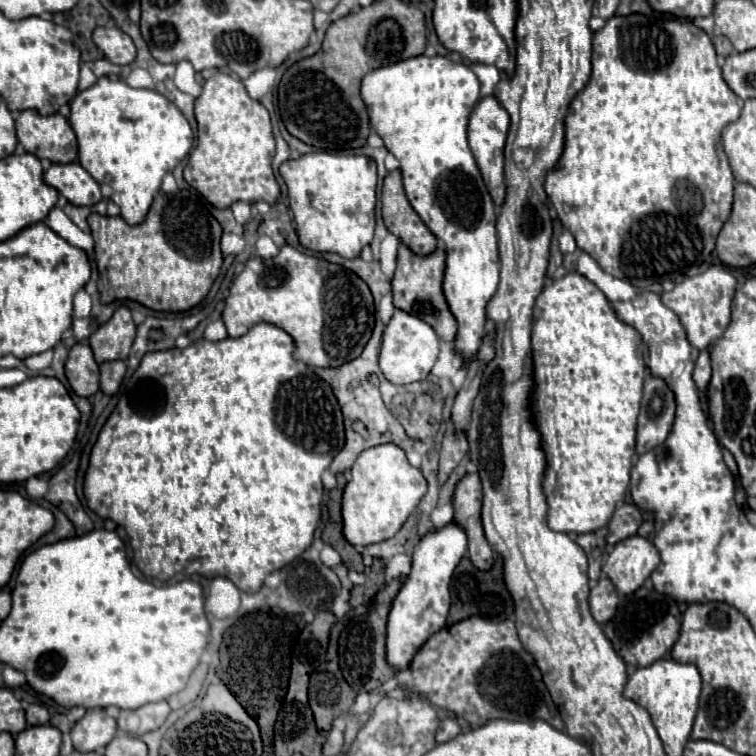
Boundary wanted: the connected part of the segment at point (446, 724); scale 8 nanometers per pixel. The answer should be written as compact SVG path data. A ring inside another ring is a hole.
M445 718L437 730L437 742L447 742L453 740L461 732L461 726L457 724L455 718Z

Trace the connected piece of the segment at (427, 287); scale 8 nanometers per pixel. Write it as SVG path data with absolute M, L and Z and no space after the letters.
M401 244L399 254L397 254L397 270L391 280L391 286L393 286L391 292L393 292L395 308L413 314L419 320L425 320L439 334L439 338L443 342L453 342L455 334L457 334L457 322L449 310L443 290L441 290L443 270L445 270L445 248L443 246L437 248L435 252L431 252L429 256L417 256L405 244Z

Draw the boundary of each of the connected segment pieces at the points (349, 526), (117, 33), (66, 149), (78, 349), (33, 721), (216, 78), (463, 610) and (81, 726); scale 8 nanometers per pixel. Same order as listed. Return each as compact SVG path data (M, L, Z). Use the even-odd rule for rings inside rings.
M379 444L361 452L351 468L351 480L343 490L343 534L351 546L383 542L403 526L407 516L427 492L421 470L413 468L405 452L395 444Z
M99 26L93 32L93 42L97 48L105 54L105 58L117 66L131 64L135 60L135 44L125 32L119 28L109 28L109 26Z
M23 110L19 118L15 120L15 130L17 130L17 140L25 148L25 152L35 154L39 160L47 158L53 164L69 164L77 160L77 140L75 134L69 126L69 122L61 114L51 114L51 116L41 116L35 110Z
M75 344L65 362L65 376L77 396L93 396L99 390L99 366L87 344Z
M31 704L25 710L25 714L27 714L27 724L29 726L39 726L39 724L47 724L49 722L49 712L39 704Z
M217 72L209 80L205 80L199 98L195 100L195 120L197 120L197 146L193 148L189 162L185 166L185 182L193 186L207 202L215 208L229 208L233 202L259 202L265 200L267 204L275 204L279 196L279 184L271 170L271 160L275 156L275 138L271 132L269 112L263 104L249 98L241 80Z
M463 558L453 574L451 600L453 602L451 602L451 612L449 612L449 624L461 622L469 616L481 616L481 618L501 622L509 614L513 614L513 600L503 584L503 576L501 576L501 560L497 560L497 564L491 570L481 572L471 564L469 558Z
M89 710L85 716L71 728L69 736L73 748L79 752L95 752L109 744L117 732L115 718L107 716L105 710Z

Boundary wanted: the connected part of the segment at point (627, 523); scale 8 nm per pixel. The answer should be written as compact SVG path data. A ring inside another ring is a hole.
M621 504L615 512L613 512L613 518L607 526L607 546L613 546L629 536L633 536L637 532L641 524L641 510L637 506L625 506Z

